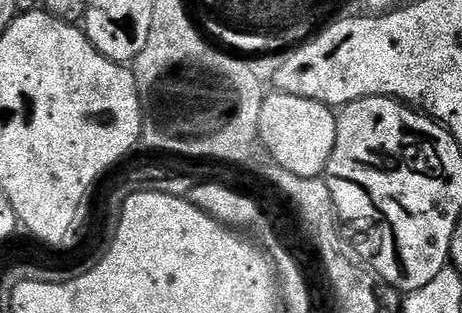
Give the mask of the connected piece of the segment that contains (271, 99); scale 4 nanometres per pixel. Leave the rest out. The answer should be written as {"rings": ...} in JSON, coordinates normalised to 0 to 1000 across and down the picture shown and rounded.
{"rings":[[[589,291],[571,313],[567,367],[563,371],[561,447],[576,463],[576,482],[591,518],[597,514],[610,537],[641,572],[684,572],[708,543],[714,482],[723,482],[723,444],[727,441],[729,364],[712,339],[654,316],[645,304]]]}

